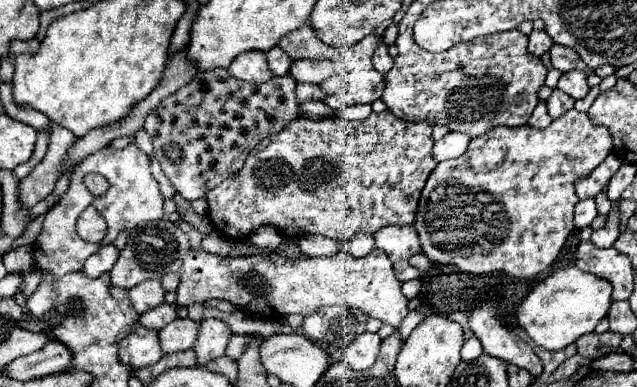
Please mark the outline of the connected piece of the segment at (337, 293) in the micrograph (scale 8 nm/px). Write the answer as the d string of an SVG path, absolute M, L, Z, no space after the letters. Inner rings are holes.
M378 248L364 258L354 258L350 252L340 250L336 256L298 260L290 260L280 254L222 258L204 250L190 250L180 268L176 304L190 306L216 298L238 306L244 312L276 318L284 318L288 314L308 316L322 306L350 306L382 320L382 324L398 328L410 312L410 300L402 294L400 286L402 282L394 276L390 258Z

